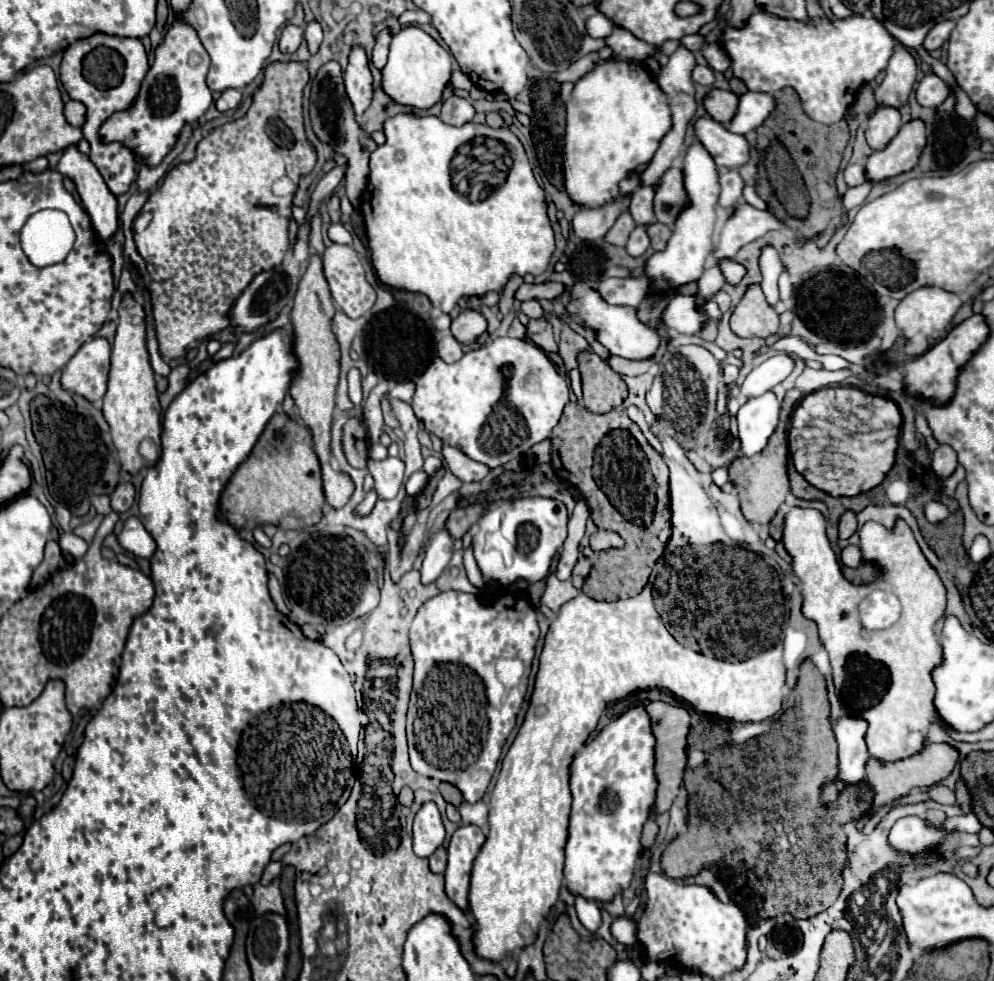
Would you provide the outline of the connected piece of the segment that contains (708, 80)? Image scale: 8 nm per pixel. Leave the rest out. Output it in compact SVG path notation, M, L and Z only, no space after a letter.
M697 65L697 67L693 69L693 81L701 83L701 85L711 85L713 79L715 79L715 77L713 77L713 69L707 67L707 65Z

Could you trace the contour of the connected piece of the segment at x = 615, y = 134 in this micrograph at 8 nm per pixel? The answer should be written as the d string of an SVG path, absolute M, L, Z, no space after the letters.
M607 59L597 63L591 73L575 83L567 105L567 129L565 129L565 157L563 157L563 183L571 203L597 209L611 203L619 195L619 181L631 175L641 163L649 163L671 127L669 101L657 87L655 77L641 65L619 59Z

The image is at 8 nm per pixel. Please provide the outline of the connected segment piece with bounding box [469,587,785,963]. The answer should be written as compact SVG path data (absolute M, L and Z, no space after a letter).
M645 587L633 599L615 603L595 601L583 593L565 603L545 637L529 711L517 733L517 739L503 759L495 789L491 793L491 831L473 863L469 913L473 915L471 941L475 955L497 963L511 957L517 949L533 945L537 939L539 923L557 903L559 889L563 885L563 847L567 839L567 821L571 809L569 763L573 761L577 749L595 731L597 721L609 703L638 691L663 688L675 693L679 699L685 699L701 713L711 713L733 721L765 721L781 711L783 685L785 665L781 643L765 653L759 653L757 657L737 663L705 657L679 645L667 631L655 609L651 587Z

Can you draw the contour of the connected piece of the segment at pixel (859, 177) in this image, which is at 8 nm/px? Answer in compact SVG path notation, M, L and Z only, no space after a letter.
M853 163L845 169L845 181L847 183L855 183L855 185L861 185L863 183L863 165L861 163Z

